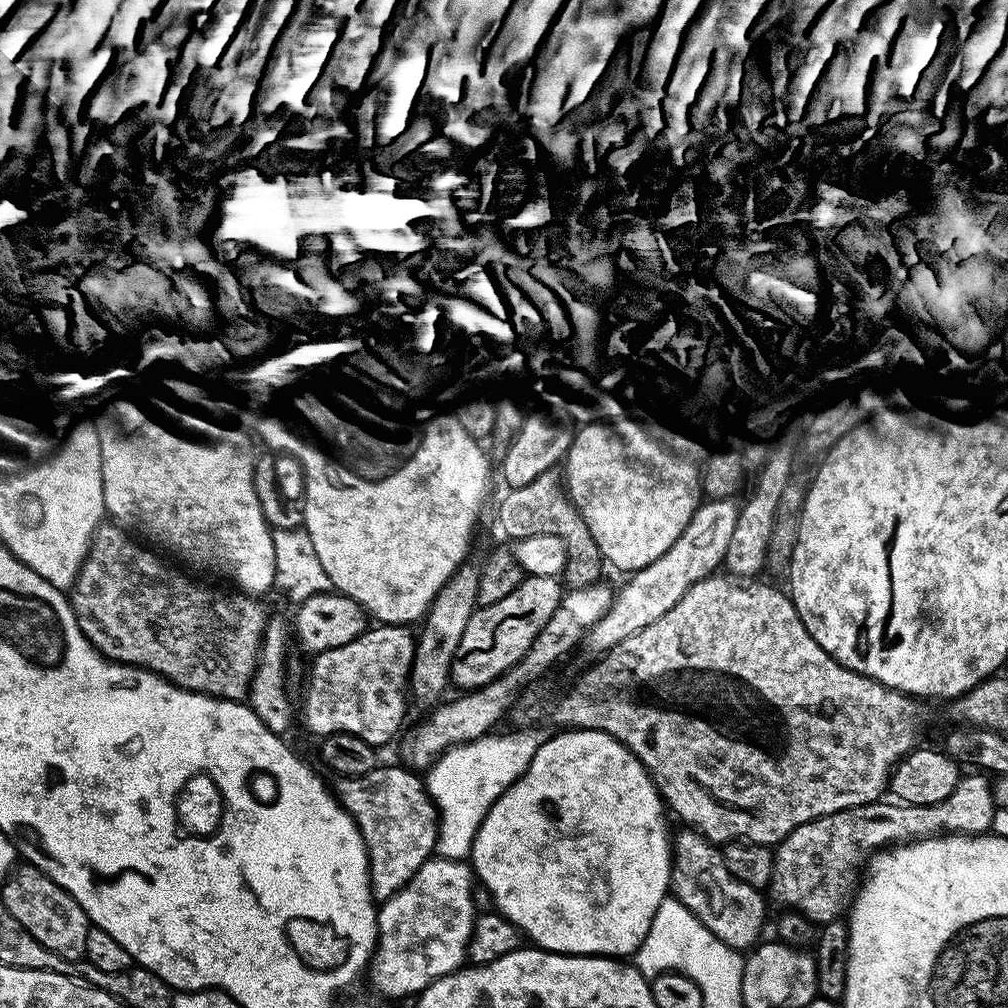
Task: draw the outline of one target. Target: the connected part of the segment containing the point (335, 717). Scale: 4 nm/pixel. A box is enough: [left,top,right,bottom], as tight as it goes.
[304,624,418,746]

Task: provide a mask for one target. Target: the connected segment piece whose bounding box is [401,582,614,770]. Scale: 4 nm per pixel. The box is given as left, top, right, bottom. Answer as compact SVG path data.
M597 582L585 588L565 591L550 622L542 626L530 650L526 650L526 654L512 668L508 668L497 680L492 680L486 686L465 691L460 697L440 705L426 720L412 730L407 729L401 739L403 763L412 770L427 770L449 748L489 735L495 729L492 727L511 708L516 695L527 684L534 683L551 664L558 663L567 652L572 651L576 643L578 646L594 624L606 614L614 597L614 588L604 583Z

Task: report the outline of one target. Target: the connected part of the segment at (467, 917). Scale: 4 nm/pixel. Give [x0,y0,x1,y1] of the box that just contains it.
[366,858,478,996]

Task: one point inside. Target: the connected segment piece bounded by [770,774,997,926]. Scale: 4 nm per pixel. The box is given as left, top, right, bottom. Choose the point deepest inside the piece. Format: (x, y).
(811, 865)

